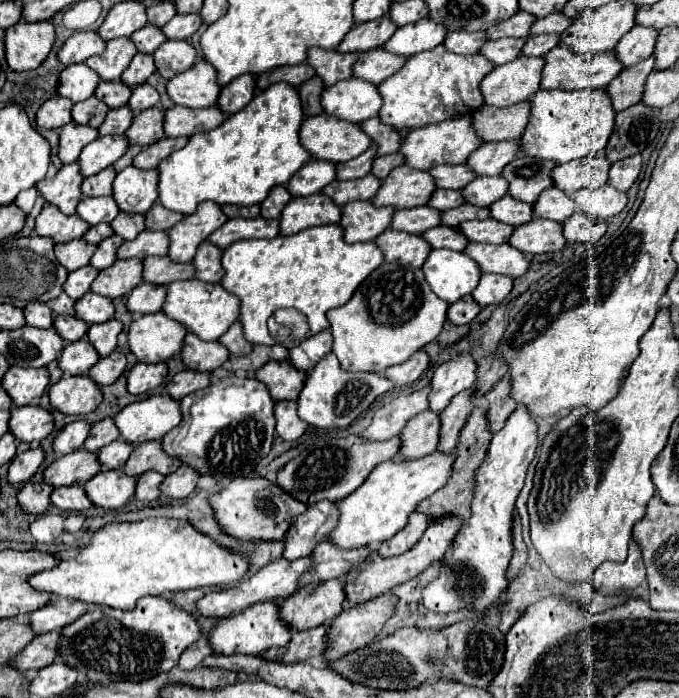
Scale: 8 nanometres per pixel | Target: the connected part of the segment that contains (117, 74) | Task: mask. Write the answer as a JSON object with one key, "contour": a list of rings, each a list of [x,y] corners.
{"contour":[[[118,37],[118,39],[110,39],[106,43],[106,51],[100,55],[92,55],[86,61],[86,65],[94,69],[100,75],[100,79],[116,81],[122,77],[134,55],[136,55],[134,43],[128,37],[124,39]]]}

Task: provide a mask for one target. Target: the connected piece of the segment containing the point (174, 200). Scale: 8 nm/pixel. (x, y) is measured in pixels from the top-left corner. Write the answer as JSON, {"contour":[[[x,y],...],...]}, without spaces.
{"contour":[[[274,83],[260,91],[242,111],[228,115],[214,131],[192,135],[186,147],[174,151],[158,165],[158,201],[182,215],[192,215],[202,201],[216,201],[220,205],[262,203],[272,187],[286,185],[312,159],[300,145],[302,121],[304,111],[298,91],[290,83]]]}

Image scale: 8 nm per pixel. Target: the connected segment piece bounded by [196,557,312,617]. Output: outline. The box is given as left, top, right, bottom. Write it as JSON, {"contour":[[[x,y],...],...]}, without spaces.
{"contour":[[[302,557],[302,559],[296,559],[296,561],[286,561],[286,559],[270,561],[266,567],[256,571],[250,579],[240,581],[232,587],[224,587],[220,591],[212,591],[212,593],[204,595],[200,601],[196,601],[196,609],[204,617],[228,617],[228,615],[244,611],[252,603],[262,603],[262,601],[272,601],[272,599],[286,599],[298,589],[300,575],[310,567],[312,567],[310,557]]]}

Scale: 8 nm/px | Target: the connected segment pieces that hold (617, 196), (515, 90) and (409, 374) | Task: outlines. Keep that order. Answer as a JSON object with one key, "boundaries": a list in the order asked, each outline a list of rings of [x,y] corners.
{"boundaries":[[[[604,185],[604,187],[594,189],[594,191],[580,189],[580,191],[574,191],[570,197],[576,201],[576,207],[580,211],[592,215],[594,219],[614,217],[628,203],[628,195],[622,193],[622,191],[616,191],[610,185]]],[[[518,57],[506,65],[494,67],[480,83],[484,103],[494,107],[508,107],[530,99],[540,89],[542,57]]],[[[420,349],[404,363],[386,369],[386,377],[392,379],[396,385],[410,385],[426,371],[428,365],[430,365],[430,355],[424,349]]]]}

